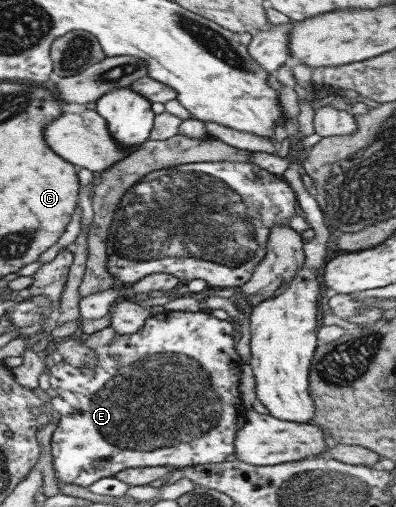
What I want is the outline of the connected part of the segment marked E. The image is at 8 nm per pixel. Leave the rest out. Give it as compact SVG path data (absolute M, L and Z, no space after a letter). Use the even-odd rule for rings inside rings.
M164 310L161 313L156 313L150 319L146 319L144 325L140 327L140 331L136 331L136 333L119 335L110 327L106 327L102 331L88 335L88 339L82 341L82 346L92 350L96 356L96 365L92 369L84 369L84 367L76 369L64 361L48 363L46 370L48 382L50 382L50 389L56 392L56 397L52 398L50 407L58 413L58 421L55 422L56 428L50 438L52 466L54 471L58 473L58 487L64 483L72 483L72 485L87 488L88 485L102 477L113 477L116 473L129 468L172 466L175 469L180 467L184 469L188 466L224 462L226 457L234 452L233 439L245 422L245 410L241 406L239 391L241 362L230 333L232 333L232 324L226 320L215 319L210 313ZM99 461L102 462L102 469L94 471L92 464Z

